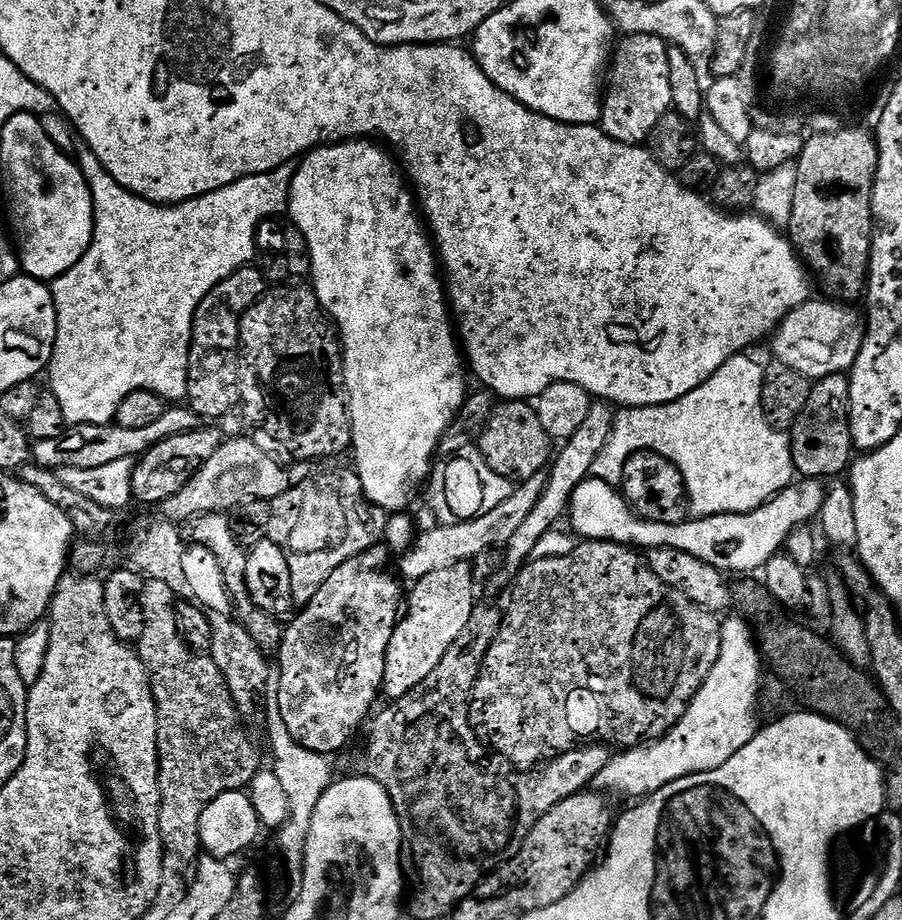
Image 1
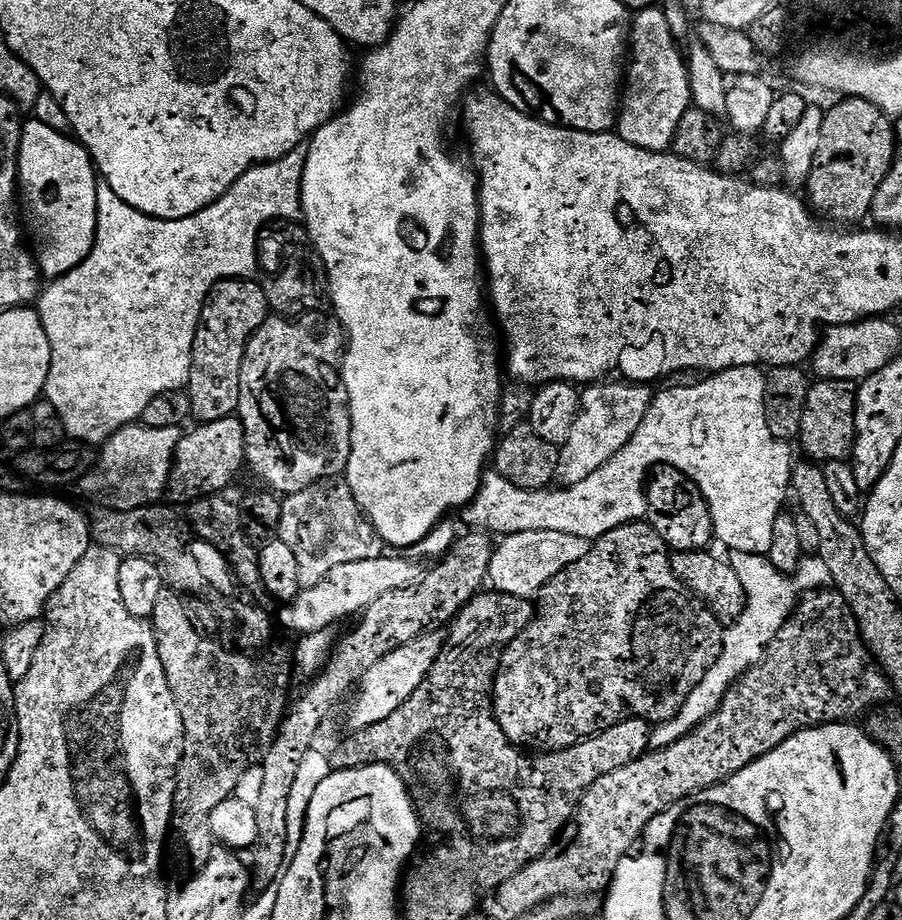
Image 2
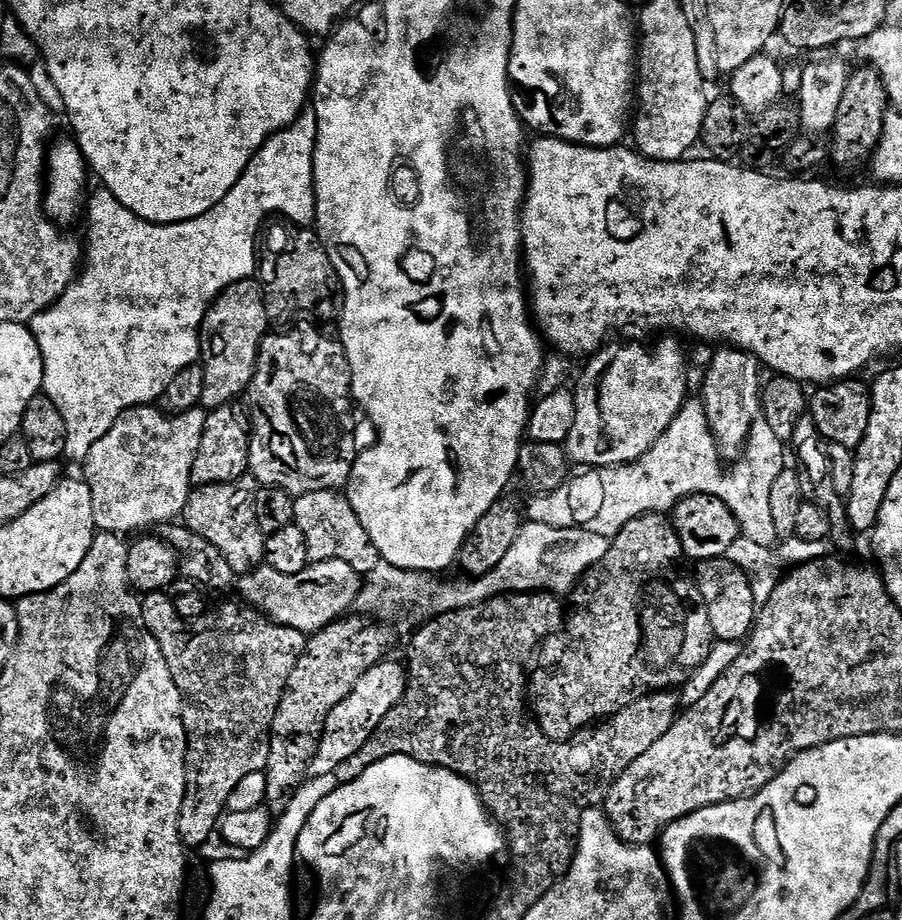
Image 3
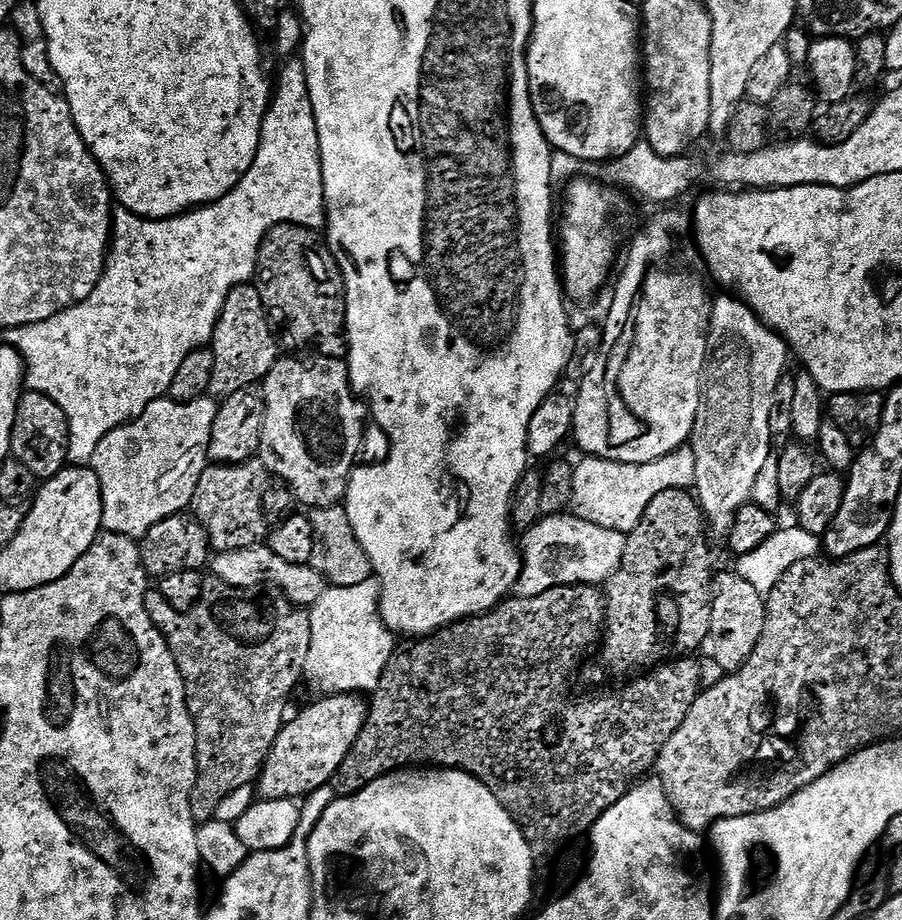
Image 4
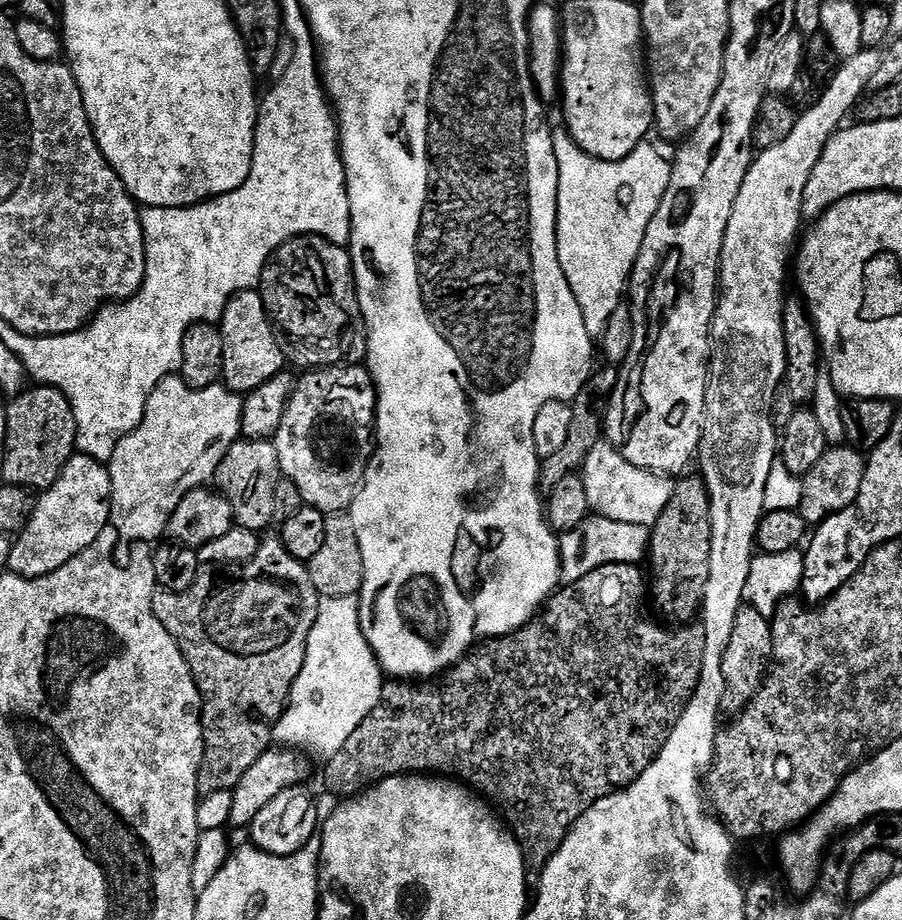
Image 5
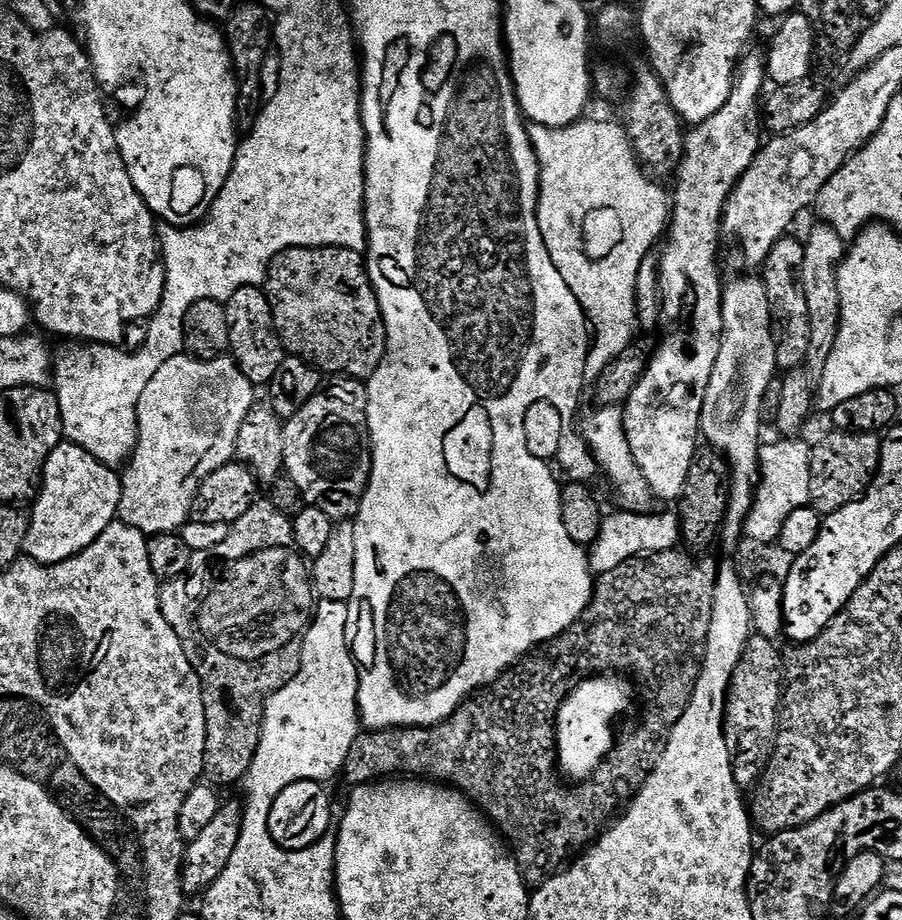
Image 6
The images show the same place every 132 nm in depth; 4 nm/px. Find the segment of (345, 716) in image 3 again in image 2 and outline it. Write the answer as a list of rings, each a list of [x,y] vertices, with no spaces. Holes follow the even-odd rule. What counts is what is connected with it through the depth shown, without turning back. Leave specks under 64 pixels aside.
[[[433,630],[418,637],[414,642],[395,648],[372,666],[361,680],[355,693],[356,702],[348,716],[349,729],[369,728],[394,714],[394,711],[404,705],[413,696],[418,686],[429,676],[445,644],[447,644],[447,633],[442,630]]]

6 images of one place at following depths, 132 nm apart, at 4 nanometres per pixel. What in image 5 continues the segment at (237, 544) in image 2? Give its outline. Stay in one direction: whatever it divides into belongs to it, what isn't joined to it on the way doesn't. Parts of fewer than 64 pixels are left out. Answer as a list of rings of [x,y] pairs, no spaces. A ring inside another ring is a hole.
[[[241,438],[230,446],[226,458],[222,458],[214,477],[214,484],[220,495],[226,498],[226,502],[230,502],[235,527],[260,534],[263,533],[264,527],[272,524],[274,490],[281,479],[275,443],[272,440]]]

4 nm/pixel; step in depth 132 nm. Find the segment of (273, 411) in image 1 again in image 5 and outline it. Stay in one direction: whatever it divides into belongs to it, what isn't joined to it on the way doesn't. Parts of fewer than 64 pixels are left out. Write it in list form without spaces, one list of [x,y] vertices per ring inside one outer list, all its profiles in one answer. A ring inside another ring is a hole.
[[[324,366],[321,372],[308,372],[304,377],[295,381],[292,389],[292,397],[288,399],[286,414],[282,418],[280,428],[274,437],[280,471],[294,486],[298,486],[298,494],[302,494],[305,505],[316,508],[325,514],[344,514],[351,509],[352,501],[355,500],[360,485],[364,479],[364,469],[367,468],[370,459],[370,449],[374,444],[374,421],[376,418],[376,386],[372,382],[372,374],[364,366]]]

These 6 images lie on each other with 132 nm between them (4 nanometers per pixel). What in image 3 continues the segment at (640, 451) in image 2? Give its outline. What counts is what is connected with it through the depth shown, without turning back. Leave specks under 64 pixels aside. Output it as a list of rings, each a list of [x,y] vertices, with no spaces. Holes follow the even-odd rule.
[[[689,398],[684,401],[682,410],[676,415],[674,422],[670,422],[668,429],[654,442],[654,446],[642,459],[635,464],[617,464],[614,468],[577,467],[564,484],[558,486],[558,490],[533,495],[536,497],[526,504],[526,516],[533,524],[581,528],[611,538],[620,533],[622,526],[626,526],[626,522],[642,514],[667,513],[675,508],[676,503],[683,496],[707,492],[709,496],[717,496],[719,500],[726,502],[726,506],[730,506],[730,510],[740,524],[743,539],[772,546],[778,539],[774,530],[773,515],[770,514],[770,489],[773,488],[774,480],[786,467],[784,448],[786,448],[785,441],[774,438],[774,430],[766,426],[764,419],[756,419],[738,462],[732,464],[734,465],[732,472],[724,473],[726,464],[708,425],[704,401],[700,398]]]

